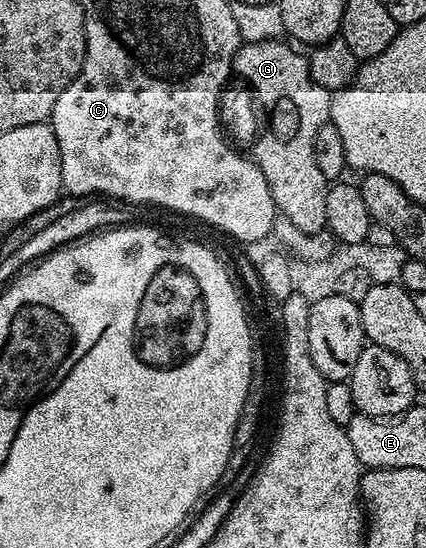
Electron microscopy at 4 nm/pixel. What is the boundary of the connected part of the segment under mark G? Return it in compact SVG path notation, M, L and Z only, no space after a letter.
M275 40L272 42L248 42L238 47L234 53L234 65L232 67L236 78L239 78L238 86L242 90L250 90L250 95L246 98L246 103L243 104L242 110L246 114L251 114L254 117L254 154L252 153L252 160L260 168L260 172L264 172L264 180L268 180L268 188L272 192L272 200L274 201L277 213L282 214L299 230L302 234L318 234L326 230L326 221L328 220L328 192L330 186L328 179L324 176L324 172L320 172L320 168L316 168L316 156L312 156L312 144L316 140L316 132L320 132L320 128L324 128L324 124L330 121L330 99L332 97L331 91L326 90L320 84L316 84L316 80L312 80L310 75L310 63L307 55L297 54L293 50L293 45L285 46L285 41Z

